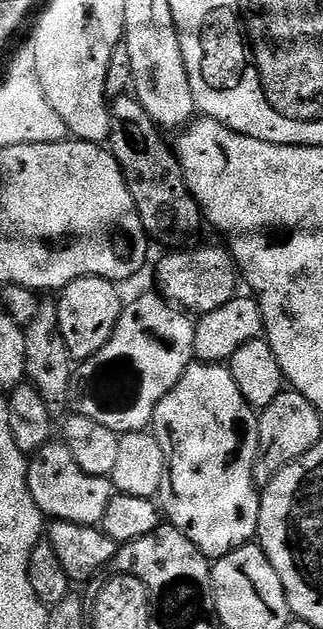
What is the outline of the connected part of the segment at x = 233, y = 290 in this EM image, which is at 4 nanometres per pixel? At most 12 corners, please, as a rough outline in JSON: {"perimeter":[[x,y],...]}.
{"perimeter":[[225,247],[170,252],[154,272],[162,299],[190,314],[239,291]]}

